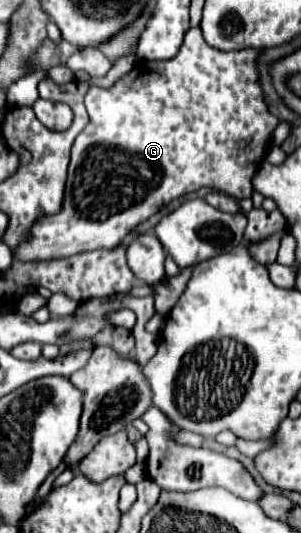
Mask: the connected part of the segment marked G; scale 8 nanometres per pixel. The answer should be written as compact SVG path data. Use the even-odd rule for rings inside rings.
M191 28L175 58L165 62L137 62L113 88L91 86L85 96L91 122L77 136L71 150L65 210L57 218L43 218L41 224L33 226L33 238L17 250L17 256L25 260L37 256L65 258L81 250L113 248L163 206L199 188L225 192L239 200L251 198L251 178L279 124L263 102L255 70L257 54L259 50L215 50L203 40L201 28Z

